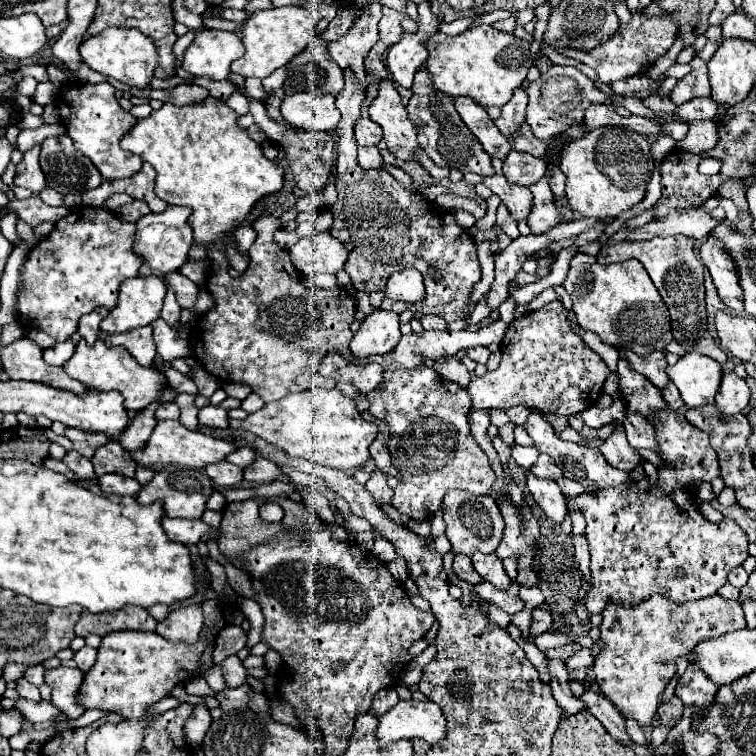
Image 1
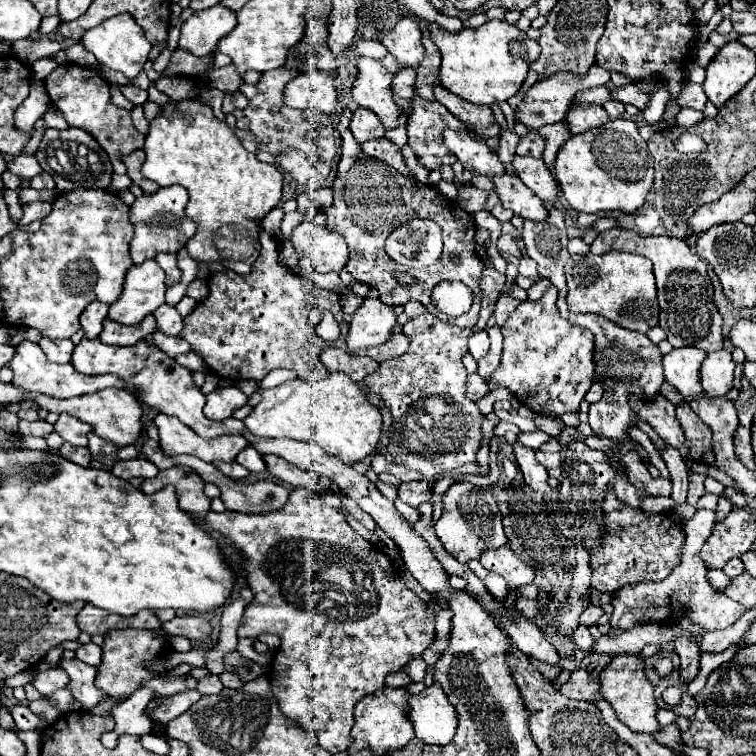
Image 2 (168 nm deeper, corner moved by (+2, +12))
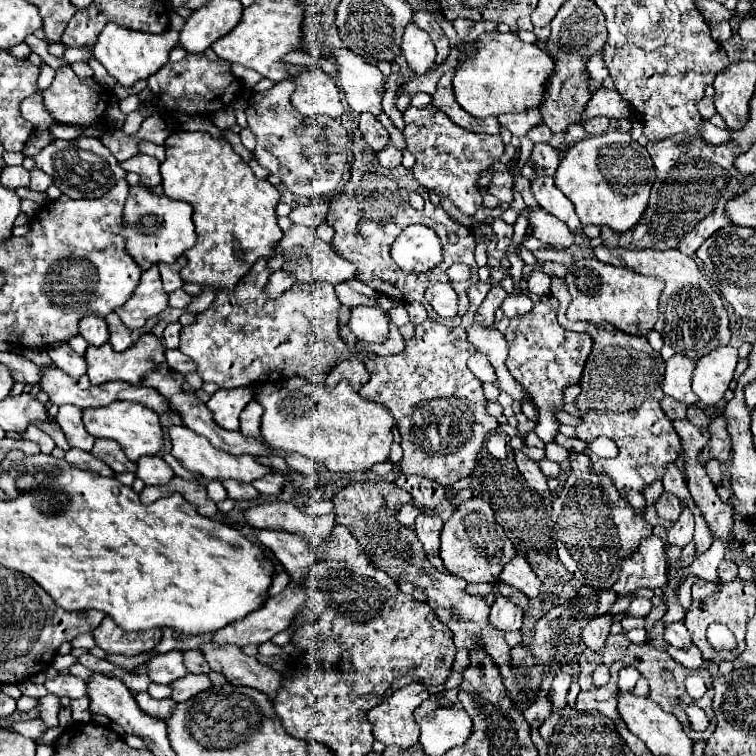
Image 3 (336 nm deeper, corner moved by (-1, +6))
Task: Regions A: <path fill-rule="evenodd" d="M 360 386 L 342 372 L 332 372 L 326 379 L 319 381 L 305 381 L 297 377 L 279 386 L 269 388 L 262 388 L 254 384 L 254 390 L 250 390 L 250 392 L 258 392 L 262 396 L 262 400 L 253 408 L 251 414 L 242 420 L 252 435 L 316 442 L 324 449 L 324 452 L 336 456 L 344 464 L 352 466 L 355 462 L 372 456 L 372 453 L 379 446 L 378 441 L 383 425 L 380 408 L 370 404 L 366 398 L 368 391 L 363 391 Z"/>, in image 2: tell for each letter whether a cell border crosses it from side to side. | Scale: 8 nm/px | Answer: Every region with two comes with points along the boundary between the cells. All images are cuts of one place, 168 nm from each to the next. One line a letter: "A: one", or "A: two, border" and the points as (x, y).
A: one

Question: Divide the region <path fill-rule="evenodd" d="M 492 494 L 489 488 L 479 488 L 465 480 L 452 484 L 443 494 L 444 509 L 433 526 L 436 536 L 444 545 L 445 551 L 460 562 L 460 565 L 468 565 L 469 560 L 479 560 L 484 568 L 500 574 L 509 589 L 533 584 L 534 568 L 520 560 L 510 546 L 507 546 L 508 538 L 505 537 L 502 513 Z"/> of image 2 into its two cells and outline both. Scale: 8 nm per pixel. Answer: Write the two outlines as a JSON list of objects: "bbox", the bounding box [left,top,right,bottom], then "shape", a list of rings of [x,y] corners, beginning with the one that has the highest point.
[{"bbox":[433,480,507,565],"shape":[[[465,480],[452,484],[443,494],[444,509],[433,528],[439,542],[457,562],[468,565],[469,560],[479,560],[483,552],[507,545],[502,513],[490,489],[479,488]]]},{"bbox":[479,546,535,589],"shape":[[[510,546],[487,550],[481,554],[479,561],[487,570],[500,574],[506,580],[509,589],[533,584],[535,580],[534,568],[520,560]]]}]

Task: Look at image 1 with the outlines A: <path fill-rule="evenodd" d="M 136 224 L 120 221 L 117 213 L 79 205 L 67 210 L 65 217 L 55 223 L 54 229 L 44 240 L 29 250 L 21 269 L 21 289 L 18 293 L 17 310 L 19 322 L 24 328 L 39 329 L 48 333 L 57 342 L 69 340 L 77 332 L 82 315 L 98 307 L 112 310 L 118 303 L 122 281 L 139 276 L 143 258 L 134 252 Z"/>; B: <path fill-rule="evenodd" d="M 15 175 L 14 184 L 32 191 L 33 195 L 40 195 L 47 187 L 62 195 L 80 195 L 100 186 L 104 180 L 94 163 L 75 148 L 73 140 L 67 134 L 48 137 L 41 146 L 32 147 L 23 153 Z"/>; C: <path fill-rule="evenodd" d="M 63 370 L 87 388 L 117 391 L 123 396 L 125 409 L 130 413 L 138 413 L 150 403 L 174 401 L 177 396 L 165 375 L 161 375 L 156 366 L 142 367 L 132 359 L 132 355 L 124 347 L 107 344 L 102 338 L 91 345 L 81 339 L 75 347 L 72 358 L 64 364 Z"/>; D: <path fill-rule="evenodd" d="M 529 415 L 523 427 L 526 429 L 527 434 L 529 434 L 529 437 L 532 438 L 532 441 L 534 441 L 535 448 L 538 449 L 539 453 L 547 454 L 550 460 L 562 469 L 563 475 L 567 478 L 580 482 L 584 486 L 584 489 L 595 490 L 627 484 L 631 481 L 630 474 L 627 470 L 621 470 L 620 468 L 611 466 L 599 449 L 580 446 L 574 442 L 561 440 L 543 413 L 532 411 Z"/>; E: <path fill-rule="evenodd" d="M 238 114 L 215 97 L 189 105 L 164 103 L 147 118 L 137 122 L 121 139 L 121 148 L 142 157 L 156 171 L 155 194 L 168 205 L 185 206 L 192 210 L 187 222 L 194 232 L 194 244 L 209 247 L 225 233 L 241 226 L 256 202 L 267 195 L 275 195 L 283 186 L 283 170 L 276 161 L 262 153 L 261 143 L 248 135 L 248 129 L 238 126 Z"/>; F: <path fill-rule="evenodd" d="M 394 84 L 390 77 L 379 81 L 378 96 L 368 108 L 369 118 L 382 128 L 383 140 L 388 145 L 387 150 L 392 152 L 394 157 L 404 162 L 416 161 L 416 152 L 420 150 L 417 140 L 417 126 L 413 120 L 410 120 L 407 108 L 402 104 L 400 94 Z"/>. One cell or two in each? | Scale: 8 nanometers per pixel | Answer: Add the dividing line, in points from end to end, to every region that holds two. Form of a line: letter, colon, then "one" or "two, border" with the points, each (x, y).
A: one
B: two, border (41, 146), (38, 153), (38, 163), (47, 186)
C: one
D: one
E: one
F: one

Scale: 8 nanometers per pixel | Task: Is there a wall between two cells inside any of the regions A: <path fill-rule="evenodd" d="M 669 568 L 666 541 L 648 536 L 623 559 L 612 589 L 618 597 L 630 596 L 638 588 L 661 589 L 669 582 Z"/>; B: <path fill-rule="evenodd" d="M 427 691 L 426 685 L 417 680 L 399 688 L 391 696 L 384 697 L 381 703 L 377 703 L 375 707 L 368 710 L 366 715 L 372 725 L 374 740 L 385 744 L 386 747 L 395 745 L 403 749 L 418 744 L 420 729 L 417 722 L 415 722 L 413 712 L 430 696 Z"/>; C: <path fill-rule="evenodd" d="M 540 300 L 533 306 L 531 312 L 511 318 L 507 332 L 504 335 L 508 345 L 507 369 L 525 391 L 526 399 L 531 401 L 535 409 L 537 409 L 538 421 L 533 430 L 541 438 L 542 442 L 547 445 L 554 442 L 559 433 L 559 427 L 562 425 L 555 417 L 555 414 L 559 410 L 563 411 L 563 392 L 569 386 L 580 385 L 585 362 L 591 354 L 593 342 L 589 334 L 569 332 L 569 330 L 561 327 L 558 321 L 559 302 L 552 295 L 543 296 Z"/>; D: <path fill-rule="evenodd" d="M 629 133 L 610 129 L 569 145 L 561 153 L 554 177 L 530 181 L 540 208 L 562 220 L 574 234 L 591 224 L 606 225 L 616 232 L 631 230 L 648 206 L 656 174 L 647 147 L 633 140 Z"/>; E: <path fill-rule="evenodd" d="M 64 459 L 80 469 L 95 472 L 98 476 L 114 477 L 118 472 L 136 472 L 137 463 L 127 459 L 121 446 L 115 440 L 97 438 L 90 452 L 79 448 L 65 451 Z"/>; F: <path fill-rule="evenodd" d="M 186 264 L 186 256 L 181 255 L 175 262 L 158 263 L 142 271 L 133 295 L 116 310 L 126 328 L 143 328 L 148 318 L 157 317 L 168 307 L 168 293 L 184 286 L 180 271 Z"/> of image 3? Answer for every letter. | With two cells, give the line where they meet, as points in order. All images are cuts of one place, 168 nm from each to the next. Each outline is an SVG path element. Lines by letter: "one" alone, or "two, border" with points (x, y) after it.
A: one
B: one
C: one
D: two, border (554, 177), (553, 184), (571, 202), (575, 215), (584, 224)
E: two, border (89, 453), (102, 460), (114, 472)
F: two, border (158, 265), (157, 269), (162, 288), (167, 293)

